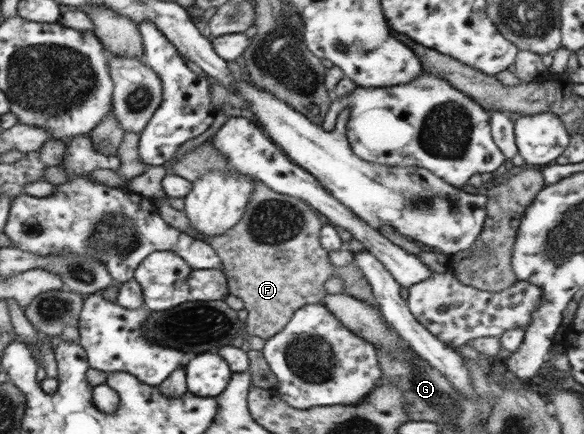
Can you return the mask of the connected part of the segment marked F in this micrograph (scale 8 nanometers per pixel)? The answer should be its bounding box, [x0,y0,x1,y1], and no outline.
[158,182,336,339]

